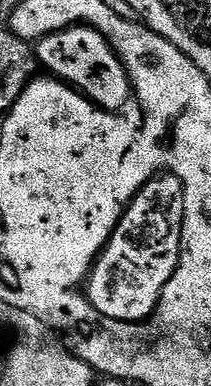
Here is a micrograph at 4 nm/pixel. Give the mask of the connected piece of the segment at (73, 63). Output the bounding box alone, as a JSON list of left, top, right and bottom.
[35,26,132,112]

